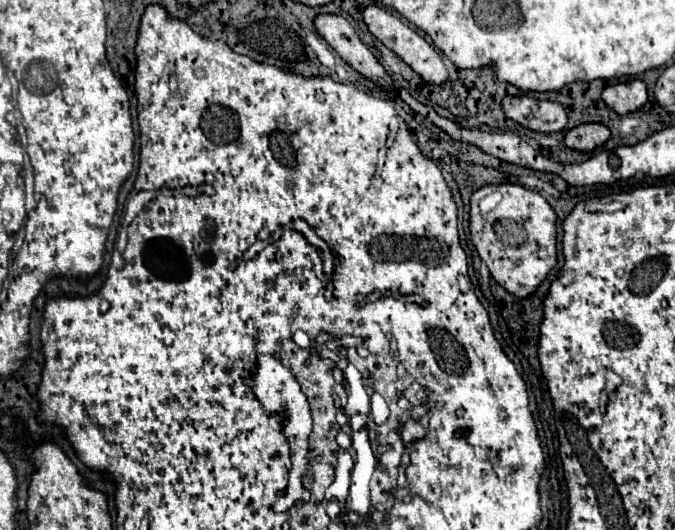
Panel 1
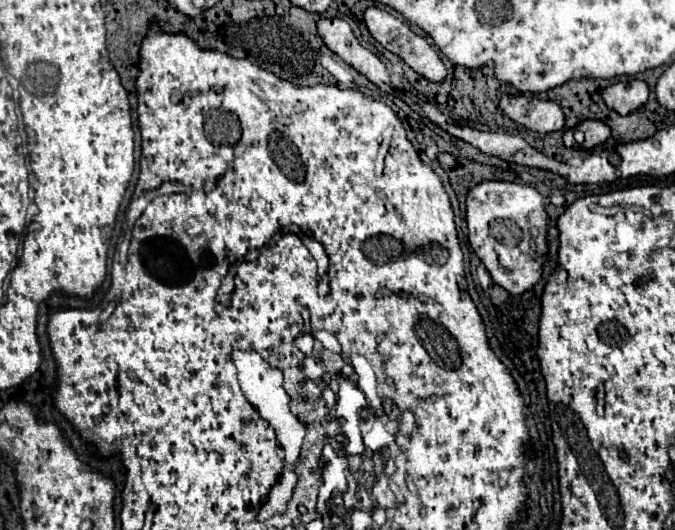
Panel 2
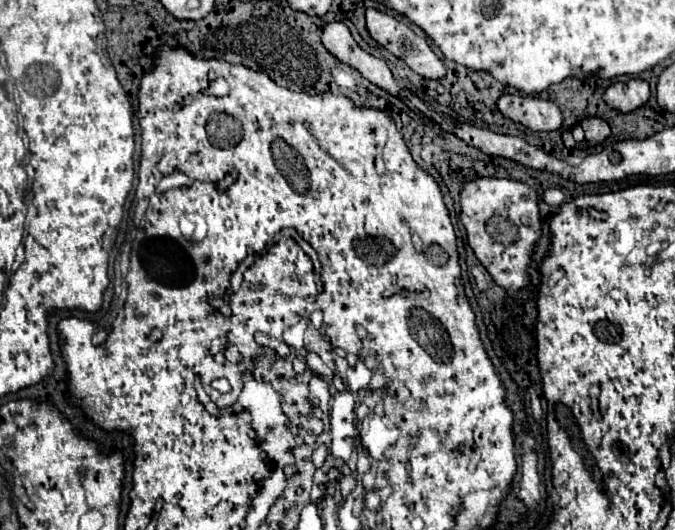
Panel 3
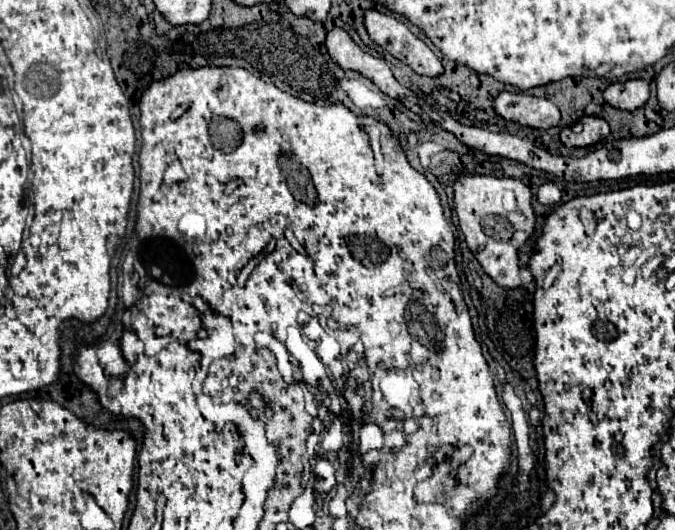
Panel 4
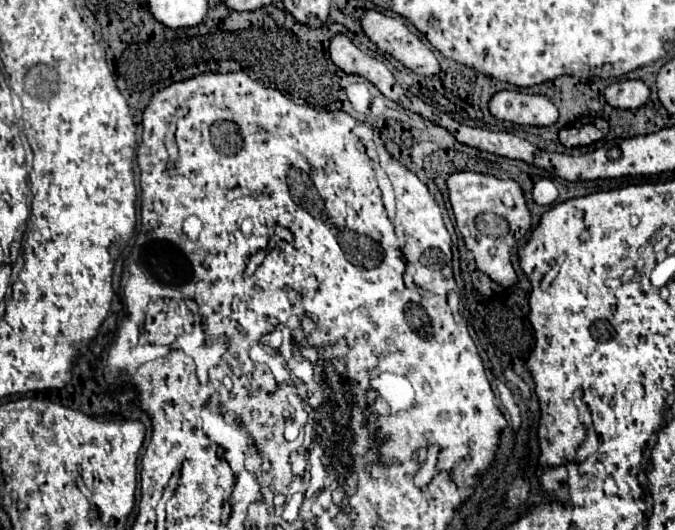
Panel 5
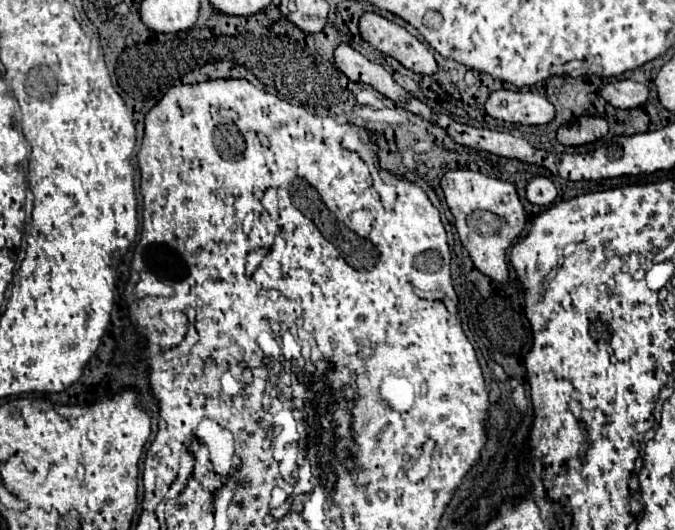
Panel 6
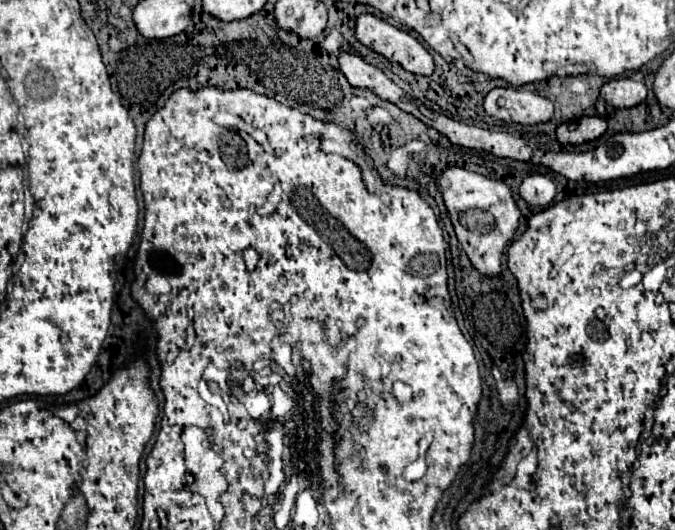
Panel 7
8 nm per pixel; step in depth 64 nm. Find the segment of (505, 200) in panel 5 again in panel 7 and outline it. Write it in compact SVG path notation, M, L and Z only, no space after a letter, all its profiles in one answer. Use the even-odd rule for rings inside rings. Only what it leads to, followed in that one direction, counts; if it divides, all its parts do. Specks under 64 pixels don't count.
M448 168L436 178L436 188L444 198L458 242L468 254L472 266L480 274L498 276L502 252L512 242L520 220L520 210L512 198L510 186L464 168Z

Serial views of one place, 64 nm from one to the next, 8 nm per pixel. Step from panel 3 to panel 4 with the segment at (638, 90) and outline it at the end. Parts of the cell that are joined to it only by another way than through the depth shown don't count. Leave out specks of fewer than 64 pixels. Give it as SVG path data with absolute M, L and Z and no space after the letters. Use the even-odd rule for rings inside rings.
M626 80L614 82L604 90L604 100L620 110L636 110L646 104L650 96L648 82L644 80Z

